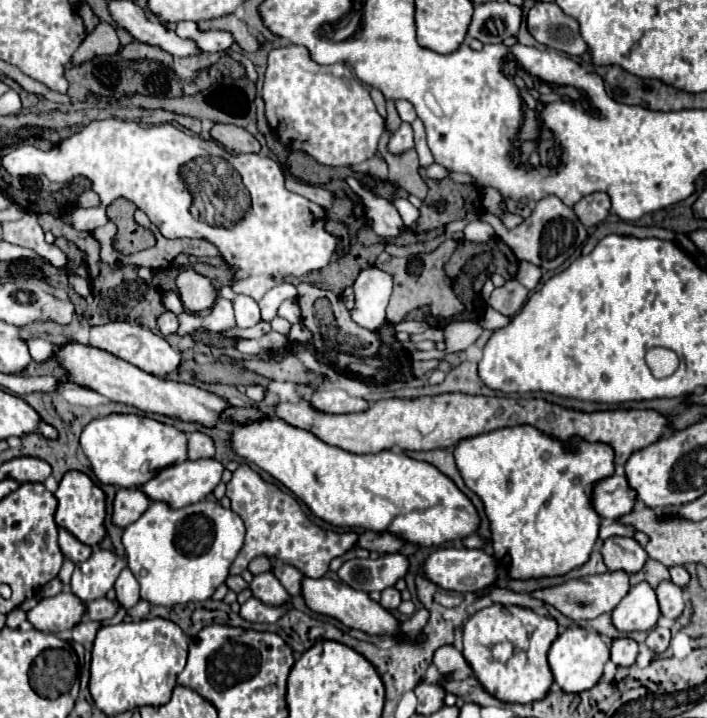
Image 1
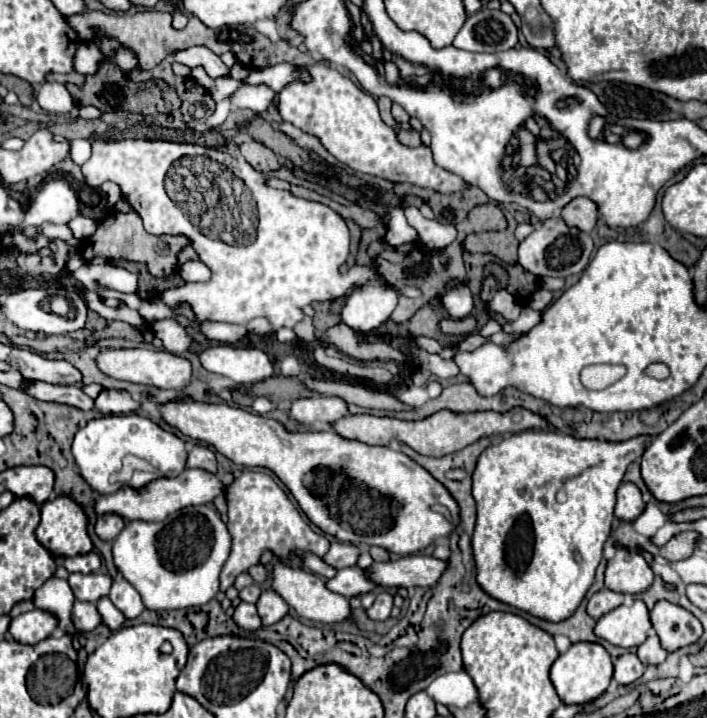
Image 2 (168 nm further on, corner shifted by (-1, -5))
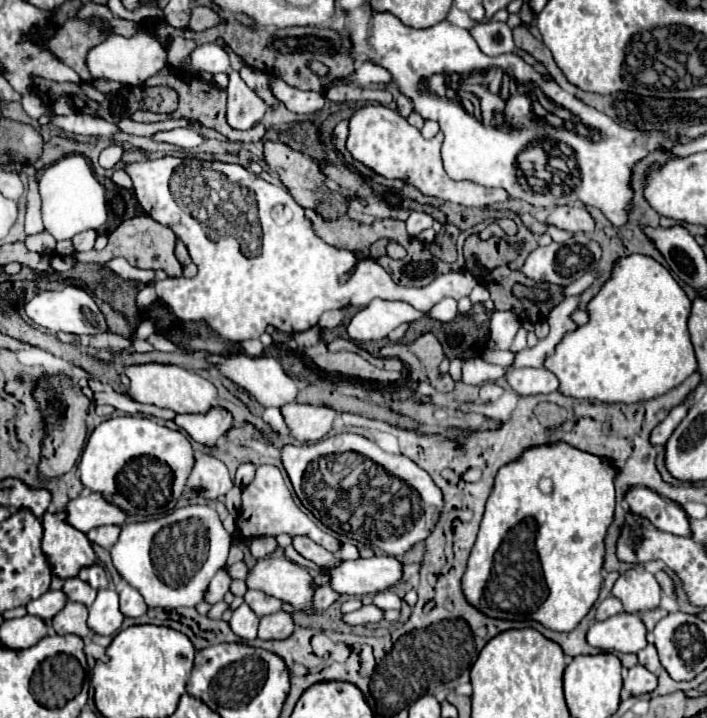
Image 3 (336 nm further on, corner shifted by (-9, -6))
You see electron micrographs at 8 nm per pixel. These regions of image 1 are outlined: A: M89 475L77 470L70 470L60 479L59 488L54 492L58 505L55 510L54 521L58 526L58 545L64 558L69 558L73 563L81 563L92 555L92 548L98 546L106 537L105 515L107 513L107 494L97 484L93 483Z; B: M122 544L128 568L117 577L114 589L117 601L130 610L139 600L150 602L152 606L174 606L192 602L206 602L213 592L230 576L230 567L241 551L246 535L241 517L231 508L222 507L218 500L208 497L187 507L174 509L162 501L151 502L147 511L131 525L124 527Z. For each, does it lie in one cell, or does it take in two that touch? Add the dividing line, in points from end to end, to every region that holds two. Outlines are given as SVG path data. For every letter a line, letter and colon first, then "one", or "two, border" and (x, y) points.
A: two, border (58, 528), (65, 528), (91, 548)
B: two, border (127, 568), (138, 582), (140, 599)

